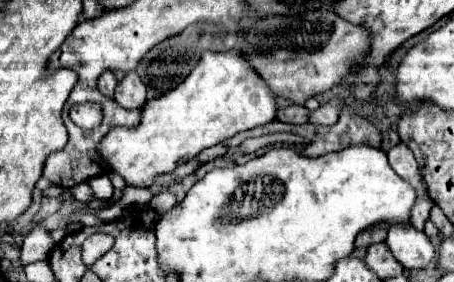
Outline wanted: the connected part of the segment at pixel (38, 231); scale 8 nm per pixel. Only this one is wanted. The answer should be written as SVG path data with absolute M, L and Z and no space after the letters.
M34 227L26 237L24 245L20 249L20 261L22 265L34 263L34 261L46 261L50 257L50 251L54 249L54 239L52 233L46 227Z

